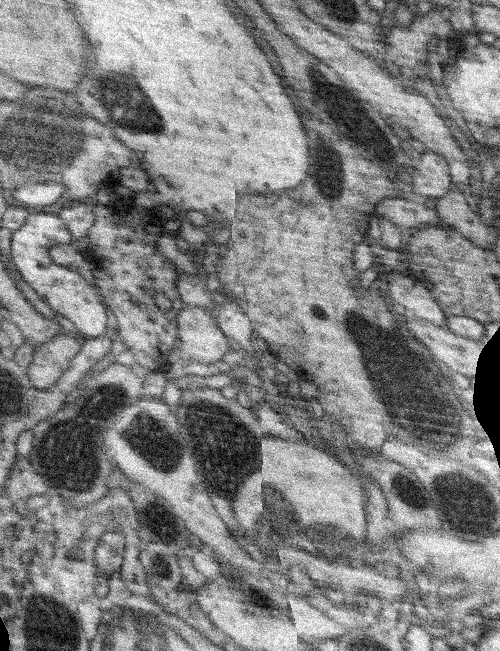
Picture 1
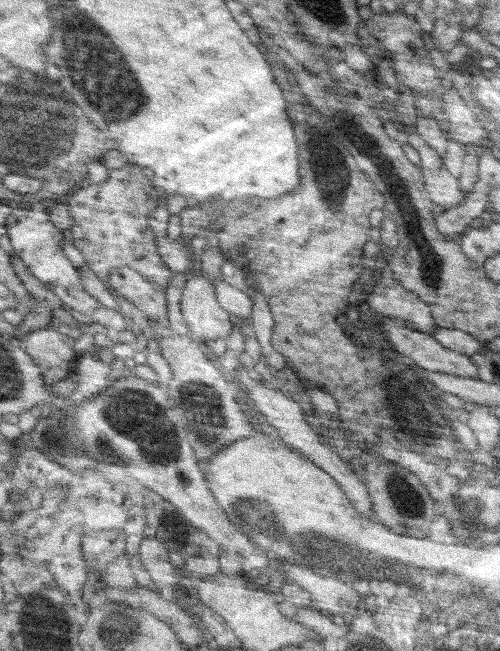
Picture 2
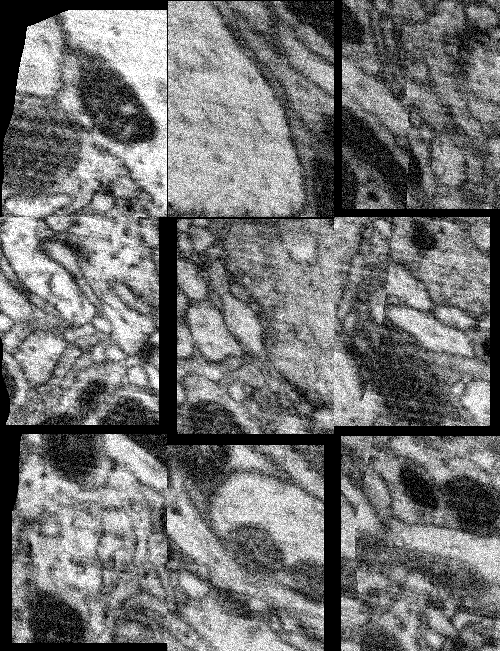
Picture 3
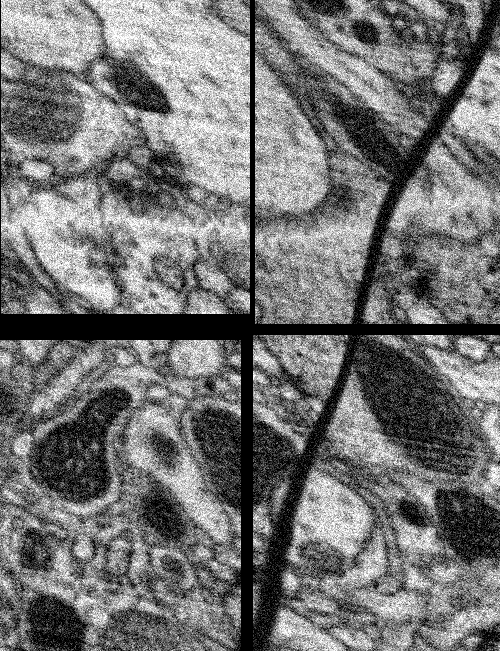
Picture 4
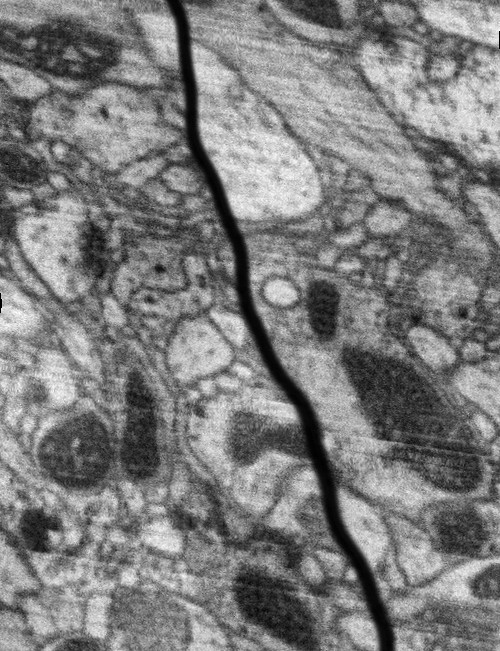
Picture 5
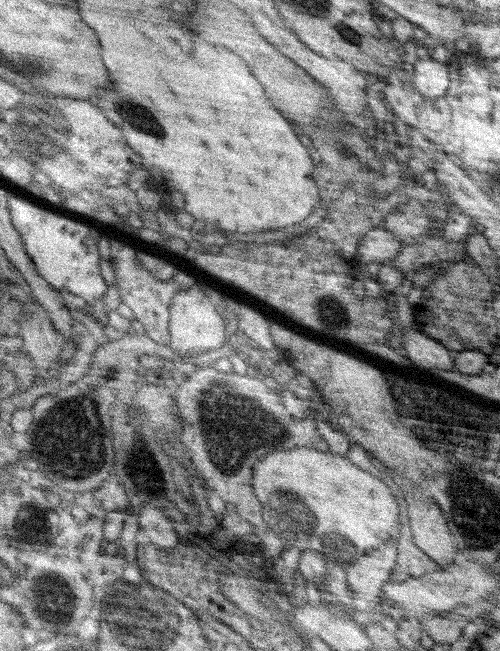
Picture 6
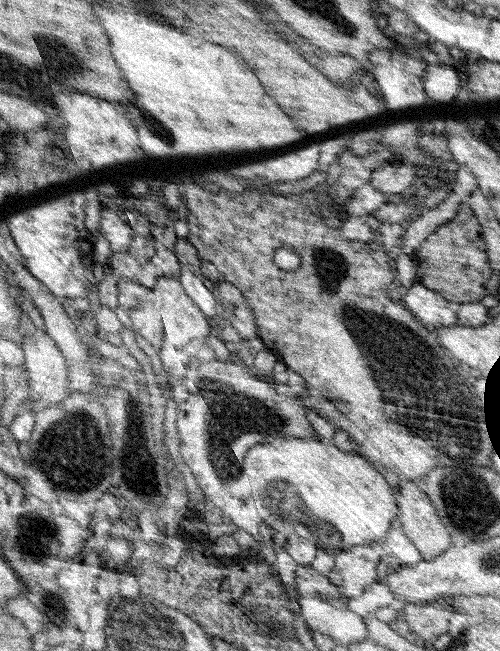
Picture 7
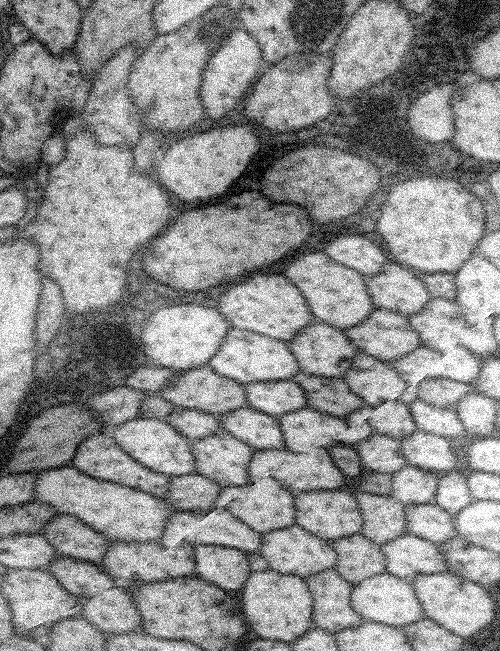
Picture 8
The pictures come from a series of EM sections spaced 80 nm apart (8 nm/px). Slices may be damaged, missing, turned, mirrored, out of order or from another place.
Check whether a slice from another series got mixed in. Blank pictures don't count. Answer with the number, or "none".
8

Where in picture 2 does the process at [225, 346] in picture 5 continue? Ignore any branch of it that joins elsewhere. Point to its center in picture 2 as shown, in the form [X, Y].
[205, 319]

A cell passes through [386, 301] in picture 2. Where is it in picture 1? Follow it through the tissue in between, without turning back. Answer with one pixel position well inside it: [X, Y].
[404, 290]

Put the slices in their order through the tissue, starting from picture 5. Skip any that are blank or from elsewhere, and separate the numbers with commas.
5, 7, 6, 4, 1, 3, 2

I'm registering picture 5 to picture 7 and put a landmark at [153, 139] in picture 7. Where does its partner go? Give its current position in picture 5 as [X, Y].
[169, 115]

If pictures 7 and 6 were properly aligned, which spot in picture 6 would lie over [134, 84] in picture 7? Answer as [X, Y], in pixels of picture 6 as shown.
[128, 85]

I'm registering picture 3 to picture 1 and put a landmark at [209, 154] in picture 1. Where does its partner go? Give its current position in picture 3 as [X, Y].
[206, 155]

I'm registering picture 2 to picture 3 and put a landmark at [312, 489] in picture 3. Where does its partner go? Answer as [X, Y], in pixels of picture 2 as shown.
[323, 463]

